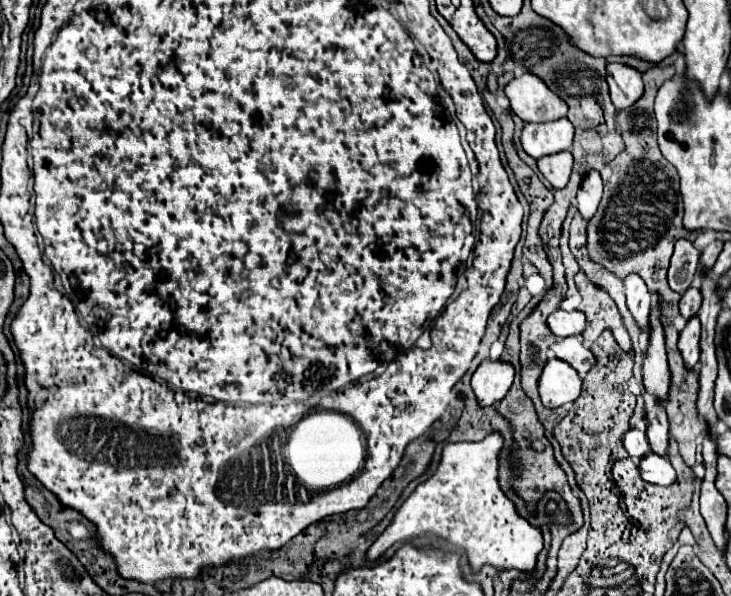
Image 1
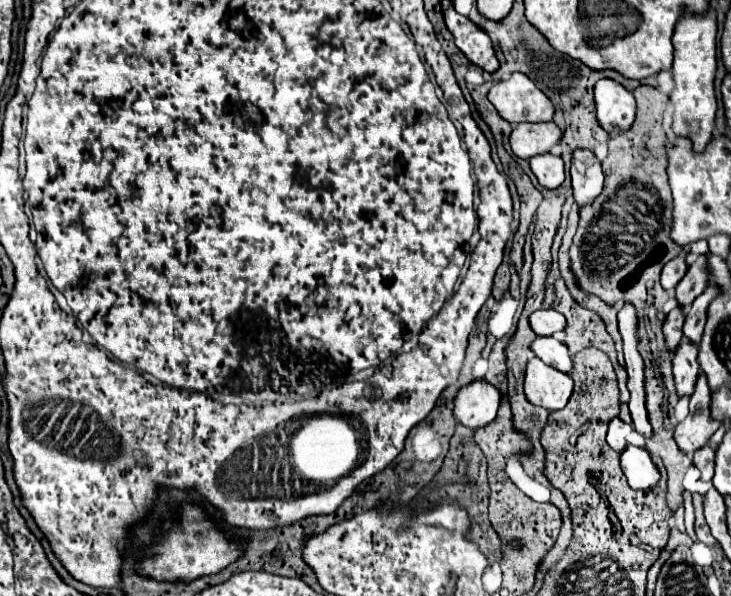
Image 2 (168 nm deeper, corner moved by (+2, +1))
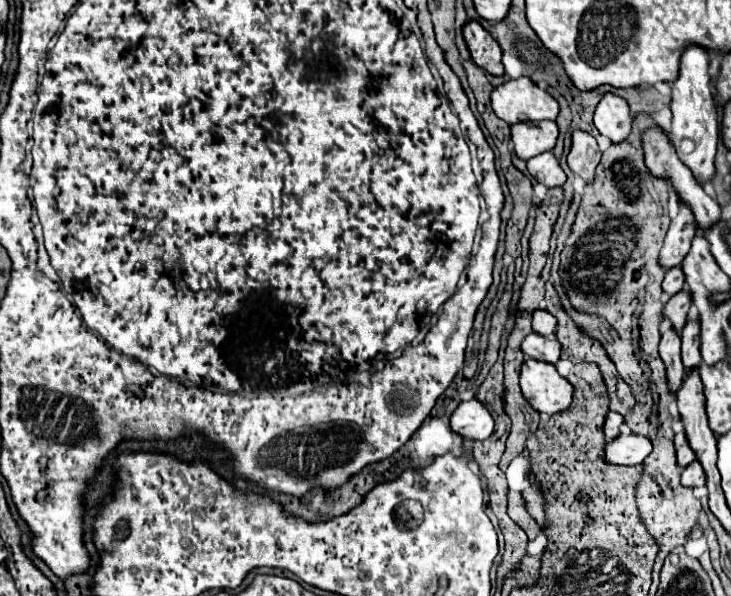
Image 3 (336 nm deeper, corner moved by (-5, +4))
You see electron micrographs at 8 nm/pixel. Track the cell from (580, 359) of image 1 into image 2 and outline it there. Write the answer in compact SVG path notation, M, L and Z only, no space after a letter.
M536 338L530 344L530 350L548 366L554 366L560 372L570 372L572 370L572 356L568 352L568 348L558 342L556 338Z

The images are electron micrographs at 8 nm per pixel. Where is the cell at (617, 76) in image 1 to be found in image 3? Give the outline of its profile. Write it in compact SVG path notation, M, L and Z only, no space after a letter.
M605 93L595 109L595 127L599 129L599 133L609 137L613 143L619 143L627 139L631 125L633 115L629 103L615 93Z

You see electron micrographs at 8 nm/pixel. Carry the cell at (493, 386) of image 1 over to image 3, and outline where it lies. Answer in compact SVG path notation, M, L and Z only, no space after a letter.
M479 399L461 401L451 415L451 429L467 439L487 439L493 433L495 421Z

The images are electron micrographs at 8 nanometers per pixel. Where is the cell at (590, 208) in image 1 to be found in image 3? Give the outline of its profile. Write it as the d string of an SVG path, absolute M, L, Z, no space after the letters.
M573 131L573 145L567 157L569 169L575 175L583 177L585 183L593 183L599 161L601 161L601 151L597 147L597 141L585 131Z

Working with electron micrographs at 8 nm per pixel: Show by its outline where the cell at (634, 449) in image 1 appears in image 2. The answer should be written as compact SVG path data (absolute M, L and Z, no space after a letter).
M612 418L610 424L608 424L608 436L606 436L610 448L616 450L616 452L622 452L626 448L626 436L630 432L632 432L630 424L622 422L620 418Z

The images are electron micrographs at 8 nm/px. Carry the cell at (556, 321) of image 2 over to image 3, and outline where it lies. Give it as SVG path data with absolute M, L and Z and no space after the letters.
M537 309L533 311L533 331L545 337L553 337L557 329L557 317L553 317L549 311L545 309Z

